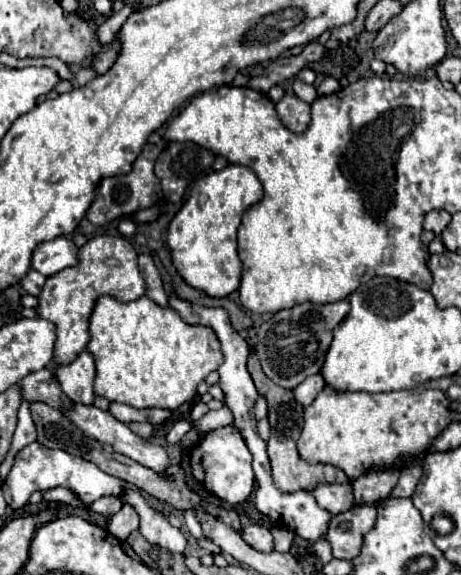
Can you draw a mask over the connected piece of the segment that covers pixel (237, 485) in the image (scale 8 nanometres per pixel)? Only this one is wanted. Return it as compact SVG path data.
M223 427L207 433L207 437L191 449L191 471L193 477L205 487L205 491L213 493L217 499L229 505L239 505L247 501L255 487L251 453L235 427Z

